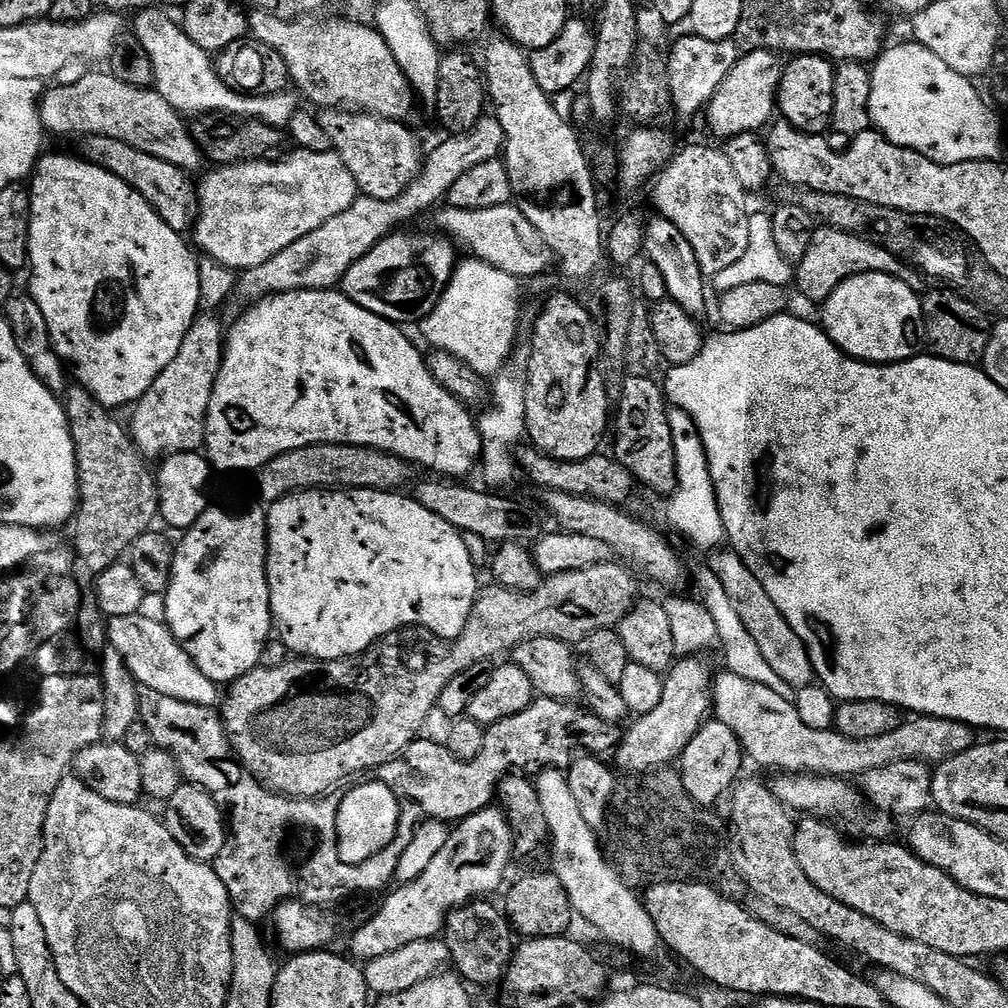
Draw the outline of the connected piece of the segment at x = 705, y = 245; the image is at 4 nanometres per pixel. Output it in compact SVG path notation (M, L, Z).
M692 144L679 149L655 177L655 184L655 211L682 230L705 277L714 277L742 260L751 244L750 192L739 181L738 170L723 147Z

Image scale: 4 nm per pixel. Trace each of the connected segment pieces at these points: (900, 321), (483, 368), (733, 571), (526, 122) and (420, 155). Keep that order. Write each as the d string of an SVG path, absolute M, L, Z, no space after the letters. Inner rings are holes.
M865 270L844 280L822 304L822 327L828 337L836 343L841 352L854 360L869 364L897 364L899 360L909 360L921 351L919 340L926 336L922 319L922 304L912 297L913 289L897 280L895 275L883 270Z
M476 257L457 265L447 290L422 327L434 348L459 357L482 378L495 376L514 352L522 304L521 279Z
M717 551L713 555L717 556L710 564L711 571L715 572L716 577L723 582L725 590L740 612L744 625L753 635L754 642L758 642L762 656L766 658L766 662L770 662L774 674L778 674L778 678L782 678L782 682L789 684L792 689L799 690L811 685L814 680L812 659L804 640L798 638L798 634L794 634L790 622L786 622L782 610L778 610L778 606L774 606L770 594L766 594L762 582L758 582L758 578L754 578L754 574L745 566L744 559L736 555L735 551L724 551Z
M509 38L494 41L484 60L482 56L482 71L486 77L487 95L491 103L492 100L496 103L494 115L500 121L507 147L512 147L512 156L520 167L519 179L530 182L527 191L531 193L576 182L576 190L588 196L588 180L594 172L586 172L590 162L582 162L584 152L578 152L582 142L574 142L574 138L582 138L581 133L564 121L567 120L565 113L556 109L553 97L542 90L525 49Z
M330 108L320 115L320 125L331 135L333 147L355 176L357 189L365 196L393 200L420 176L426 158L417 136L403 121L362 110Z

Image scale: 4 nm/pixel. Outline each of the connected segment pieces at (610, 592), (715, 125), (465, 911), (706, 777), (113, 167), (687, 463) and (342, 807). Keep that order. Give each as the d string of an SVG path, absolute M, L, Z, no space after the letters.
M605 562L595 564L589 568L582 570L566 570L562 574L554 574L547 577L540 585L536 592L519 592L513 588L501 588L499 586L491 586L492 588L481 587L479 589L476 601L472 607L472 616L466 622L464 633L453 640L444 640L437 636L435 631L428 626L409 626L400 628L396 632L391 632L389 636L372 645L367 653L361 655L359 659L345 658L337 660L335 663L325 662L323 660L310 660L307 658L288 658L285 664L272 664L256 668L253 672L247 672L242 678L232 681L226 692L226 699L222 704L222 719L227 728L228 735L231 737L231 745L234 747L235 753L240 754L239 759L243 761L248 768L251 769L253 775L260 780L260 783L267 785L272 792L283 797L291 798L321 798L327 796L333 790L339 789L339 784L343 780L348 780L351 776L356 776L359 772L375 770L382 767L386 762L396 759L407 749L413 740L421 735L420 732L424 728L424 723L428 720L428 715L433 711L437 711L440 703L440 695L442 690L446 690L446 686L450 686L450 678L454 678L458 674L462 674L462 670L470 670L470 666L478 666L478 662L483 660L495 661L496 656L500 656L503 652L511 653L520 647L525 640L534 640L538 636L549 636L555 640L565 642L573 642L572 640L587 641L589 636L595 634L603 628L615 629L621 622L622 618L626 618L626 614L631 608L636 607L638 597L636 597L636 580L623 568L620 564L612 564L613 562Z
M772 50L754 52L746 54L730 70L706 105L708 124L718 135L731 138L743 132L759 133L769 127L778 108L780 85L784 83L786 71L785 61L779 59L783 60Z
M481 898L471 904L455 908L448 916L446 941L451 952L451 961L457 973L469 985L496 984L503 981L512 963L514 929L505 913L492 905L493 901Z
M715 718L703 723L694 738L678 759L678 773L690 798L696 804L705 806L715 805L715 800L720 800L729 795L730 789L741 779L740 767L746 764L746 753L740 745L740 739L730 726Z
M85 136L83 155L94 164L99 164L131 184L152 204L156 212L167 222L173 230L184 234L195 229L196 221L200 215L200 197L197 185L187 171L176 164L158 158L149 152L143 152L140 148L130 146L118 138L109 136Z
M673 407L668 414L672 441L676 447L676 491L670 497L672 503L672 524L694 543L702 548L716 550L726 540L723 514L720 512L716 496L716 487L712 484L711 468L708 454L704 448L703 438L689 412Z
M370 780L345 793L341 797L336 822L339 858L348 865L365 865L373 861L387 851L390 842L396 837L399 821L400 800L385 783Z

